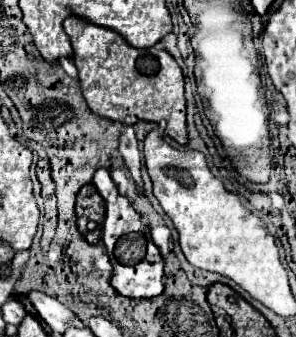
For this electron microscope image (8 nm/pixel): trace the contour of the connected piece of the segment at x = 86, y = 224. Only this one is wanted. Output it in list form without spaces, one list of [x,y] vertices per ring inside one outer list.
[[[91,183],[81,187],[81,191],[77,195],[75,211],[77,211],[79,233],[89,243],[99,243],[103,219],[105,219],[105,203],[103,203],[103,197],[97,193],[97,189]]]

